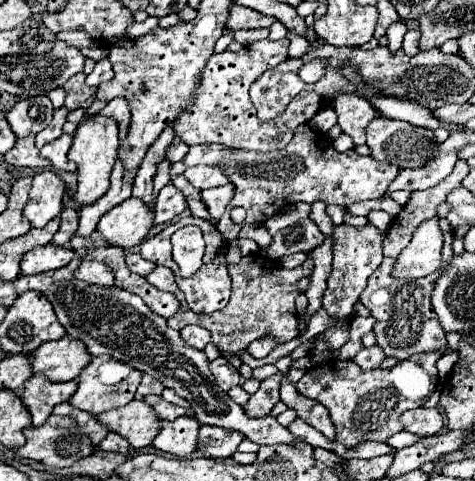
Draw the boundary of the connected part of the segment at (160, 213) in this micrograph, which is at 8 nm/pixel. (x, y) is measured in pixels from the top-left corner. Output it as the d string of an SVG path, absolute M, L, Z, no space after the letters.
M165 185L155 201L155 223L171 223L187 209L187 201L183 193L173 185Z

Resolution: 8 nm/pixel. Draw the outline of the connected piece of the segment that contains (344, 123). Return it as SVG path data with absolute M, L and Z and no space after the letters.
M341 93L341 97L335 97L333 109L337 113L337 123L353 139L353 145L355 147L363 145L365 143L365 127L367 127L367 123L379 115L371 107L371 103L361 95Z

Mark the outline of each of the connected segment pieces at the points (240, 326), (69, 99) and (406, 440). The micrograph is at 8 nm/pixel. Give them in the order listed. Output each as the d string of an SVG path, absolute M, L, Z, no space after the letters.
M247 255L247 257L241 257L241 263L229 265L229 273L231 273L231 279L233 279L231 299L229 299L225 309L215 311L211 315L197 315L189 309L181 289L175 283L175 275L173 275L171 269L155 267L147 275L147 279L157 289L175 293L175 297L181 303L179 311L171 319L167 319L167 325L171 329L183 329L185 325L195 323L195 325L201 325L201 327L209 329L211 331L211 342L219 349L221 357L229 357L229 355L241 357L241 351L247 349L247 345L251 341L261 339L265 335L273 335L273 339L277 343L285 343L285 341L291 341L293 337L297 337L299 329L297 329L297 323L295 323L295 315L297 315L295 299L301 293L297 283L303 277L311 277L311 273L313 273L313 259L311 257L295 269L285 269L277 261L271 261L267 257Z
M77 73L73 75L65 85L63 85L67 97L65 97L65 107L69 111L73 109L89 109L93 99L95 99L95 93L97 93L97 87L89 87L85 83L85 73Z
M399 431L399 433L395 433L387 443L389 443L393 449L401 449L401 447L407 447L407 445L411 445L411 443L415 443L415 441L417 441L417 435Z

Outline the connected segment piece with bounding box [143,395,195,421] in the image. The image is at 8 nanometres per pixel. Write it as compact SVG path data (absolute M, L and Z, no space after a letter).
M148 395L143 398L147 404L151 405L155 411L157 411L157 415L161 417L161 419L165 419L165 421L173 421L173 419L177 419L179 415L187 415L187 417L195 417L195 413L191 411L191 409L183 409L183 407L177 407L177 405L171 405L171 403L167 403L167 401L163 401L161 396L157 395Z

